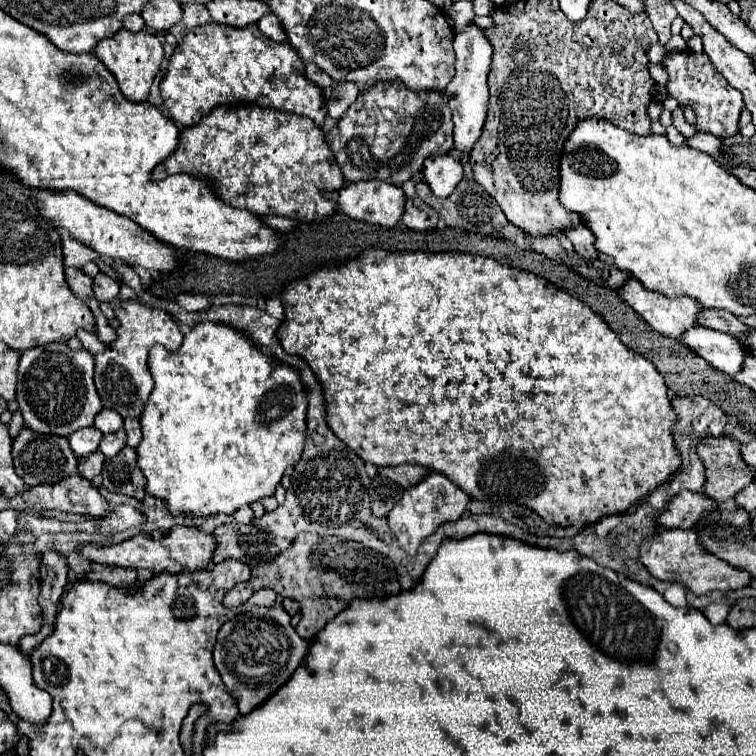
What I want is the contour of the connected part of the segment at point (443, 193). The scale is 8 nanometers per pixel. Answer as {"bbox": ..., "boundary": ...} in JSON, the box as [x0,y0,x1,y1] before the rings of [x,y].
{"bbox":[422,153,462,197],"boundary":[[[450,153],[426,157],[422,173],[424,181],[436,197],[448,197],[452,189],[462,181],[462,165]]]}

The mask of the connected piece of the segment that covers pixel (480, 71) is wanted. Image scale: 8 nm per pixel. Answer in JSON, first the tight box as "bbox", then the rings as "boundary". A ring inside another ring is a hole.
{"bbox":[446,23,492,153],"boundary":[[[472,23],[454,37],[454,51],[456,51],[456,75],[446,85],[448,107],[452,109],[454,117],[454,147],[460,153],[470,153],[474,143],[480,139],[482,125],[486,121],[488,111],[488,71],[492,61],[492,45],[484,37],[484,31],[474,27]]]}

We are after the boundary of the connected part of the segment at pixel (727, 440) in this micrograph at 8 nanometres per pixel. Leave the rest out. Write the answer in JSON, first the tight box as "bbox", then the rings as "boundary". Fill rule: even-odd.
{"bbox":[696,437,754,501],"boundary":[[[704,437],[696,447],[702,459],[704,471],[704,493],[712,501],[734,499],[734,495],[752,483],[754,475],[742,461],[740,443],[732,437]]]}

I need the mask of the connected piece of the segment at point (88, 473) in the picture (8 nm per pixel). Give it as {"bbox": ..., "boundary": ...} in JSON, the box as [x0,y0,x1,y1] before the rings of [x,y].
{"bbox":[78,451,104,481],"boundary":[[[96,451],[96,453],[92,453],[92,455],[86,455],[86,457],[78,459],[78,473],[80,473],[84,479],[92,481],[94,477],[100,475],[102,465],[104,465],[104,455],[102,455],[100,451]]]}

